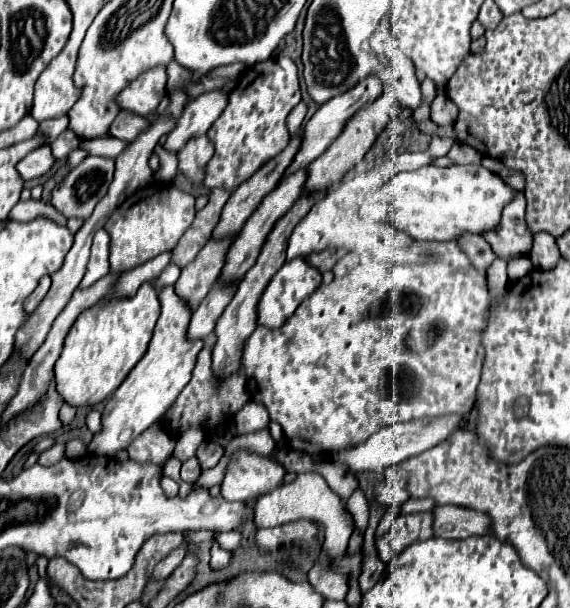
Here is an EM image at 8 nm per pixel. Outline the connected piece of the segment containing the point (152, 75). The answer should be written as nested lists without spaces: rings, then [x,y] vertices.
[[[149,69],[119,95],[119,107],[151,119],[165,95],[165,69]]]

